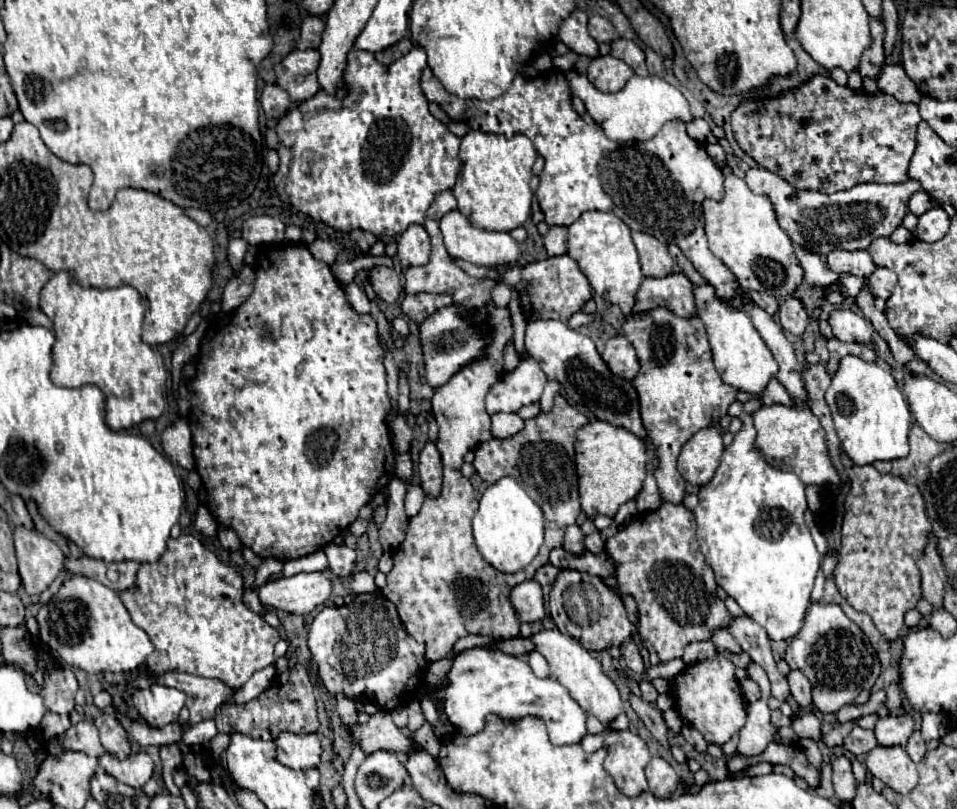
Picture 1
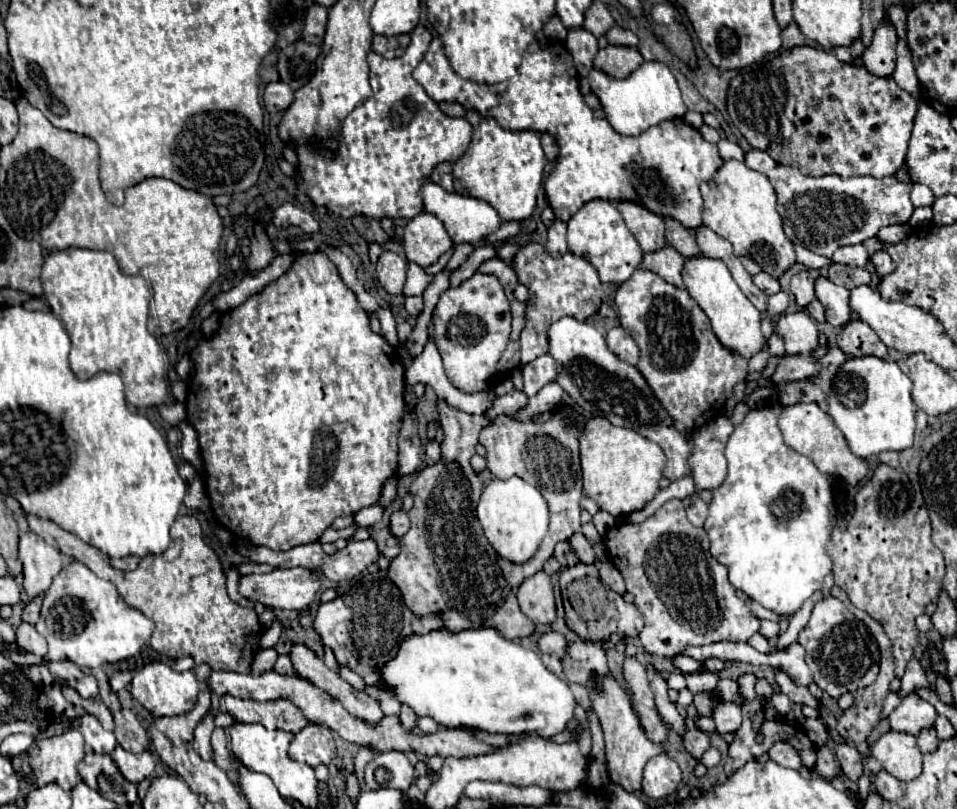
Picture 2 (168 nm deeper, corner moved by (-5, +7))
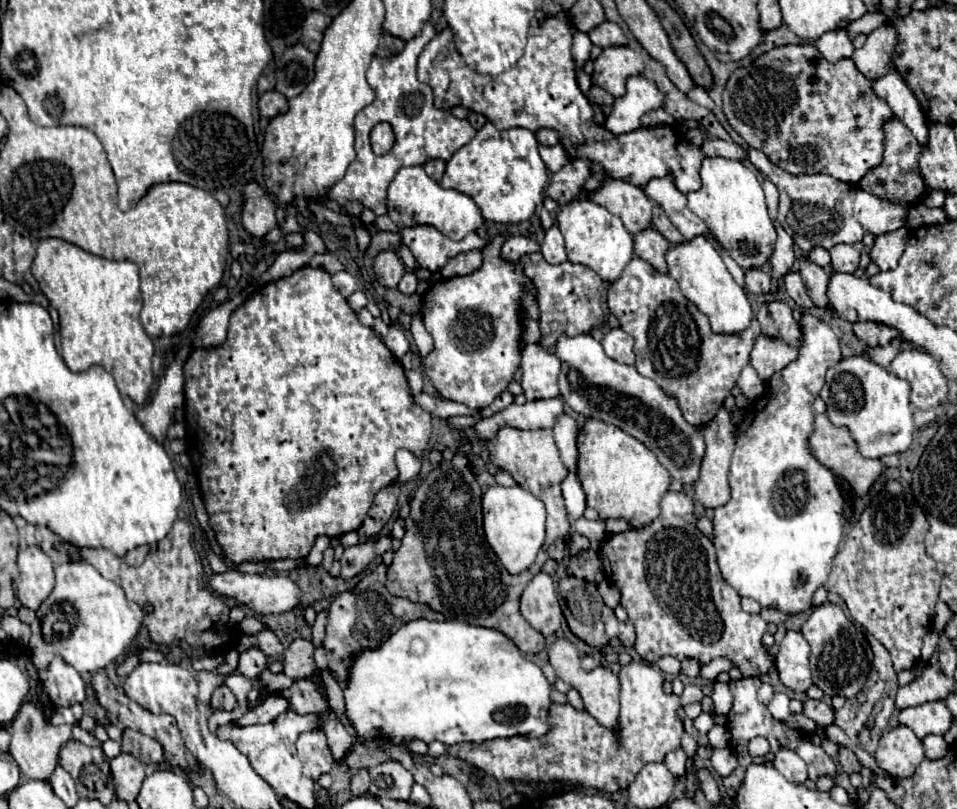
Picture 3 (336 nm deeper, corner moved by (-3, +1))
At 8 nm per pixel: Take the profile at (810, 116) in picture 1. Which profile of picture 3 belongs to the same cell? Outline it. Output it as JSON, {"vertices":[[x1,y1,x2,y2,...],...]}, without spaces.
{"vertices":[[799,44,799,46,781,46,781,48,773,48,765,54,761,54,751,66,747,68,737,68,729,80,727,80,727,86,723,90,723,112,729,120,729,124,733,126,733,130,751,146,751,148,757,148,761,152,765,152,769,156,769,160,773,164,777,164,779,168,791,172,791,174,829,174,841,182,847,182,847,184,857,184,871,168,875,168,877,164,881,164,881,158,883,158,883,122,887,118,893,116,891,108,875,96,873,92,873,86,871,86,871,80,861,76,861,72,857,72,855,64,851,60,839,60,835,64,827,62,819,50,813,46,813,44]]}

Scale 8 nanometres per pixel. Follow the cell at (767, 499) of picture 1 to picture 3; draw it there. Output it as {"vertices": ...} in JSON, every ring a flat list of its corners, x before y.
{"vertices":[[807,312,801,316,799,328,803,338,801,356,767,382,763,408,757,412,749,426,743,426,743,430,737,432,737,446,729,474,731,500,717,508,713,518,713,544,723,578,741,596,749,596,763,608,777,608,785,614,799,614,811,608,815,590,827,580,831,572,845,524,843,498,837,488,837,480,833,472,825,468,809,450,809,436,813,434,815,420,811,404,825,384,827,368,841,360,839,338,825,322]]}

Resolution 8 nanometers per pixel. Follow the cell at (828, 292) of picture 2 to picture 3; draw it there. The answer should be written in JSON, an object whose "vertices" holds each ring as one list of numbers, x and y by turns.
{"vertices":[[801,256,799,258,799,274,803,278,803,284,807,288,807,294,813,300,813,304,819,308,829,306,829,298,827,298,829,276,825,274,825,268,809,262,807,256]]}

